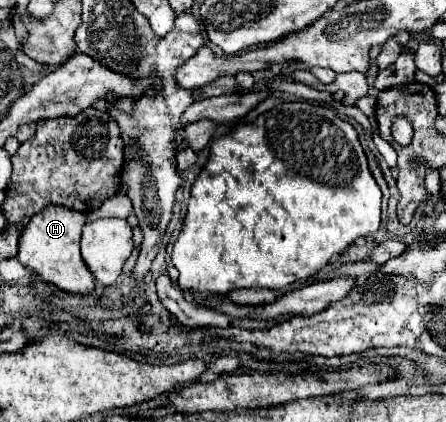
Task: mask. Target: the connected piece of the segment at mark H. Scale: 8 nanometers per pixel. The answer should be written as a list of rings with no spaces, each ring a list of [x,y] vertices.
[[[45,208],[43,212],[35,214],[31,222],[21,230],[19,240],[19,262],[31,268],[43,282],[69,292],[69,294],[93,294],[95,292],[95,278],[87,272],[81,252],[79,252],[79,238],[81,228],[85,226],[85,214],[69,210],[69,208]]]

